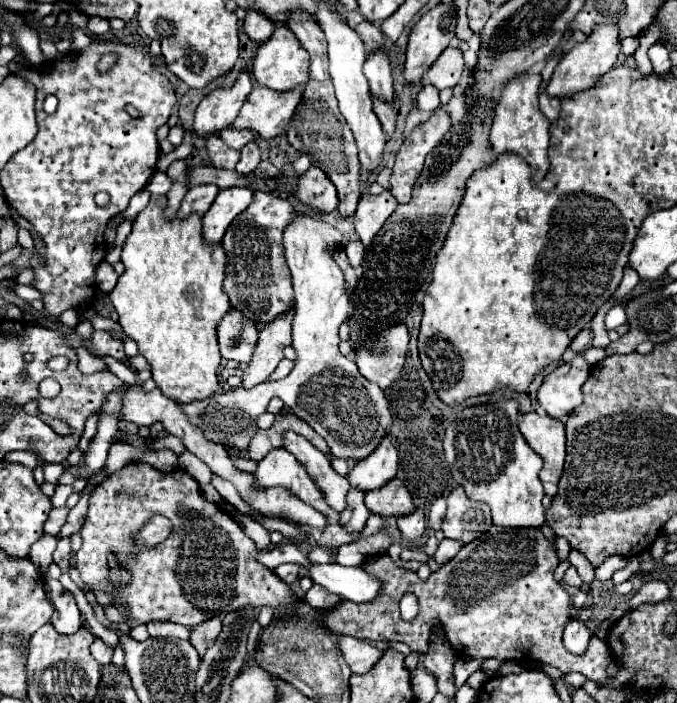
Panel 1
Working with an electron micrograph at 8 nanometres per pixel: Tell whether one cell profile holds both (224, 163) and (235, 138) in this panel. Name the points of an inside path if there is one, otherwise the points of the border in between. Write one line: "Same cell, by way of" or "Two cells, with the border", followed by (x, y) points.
Two cells, with the border (217, 134), (217, 137), (220, 137), (231, 149), (240, 150)

